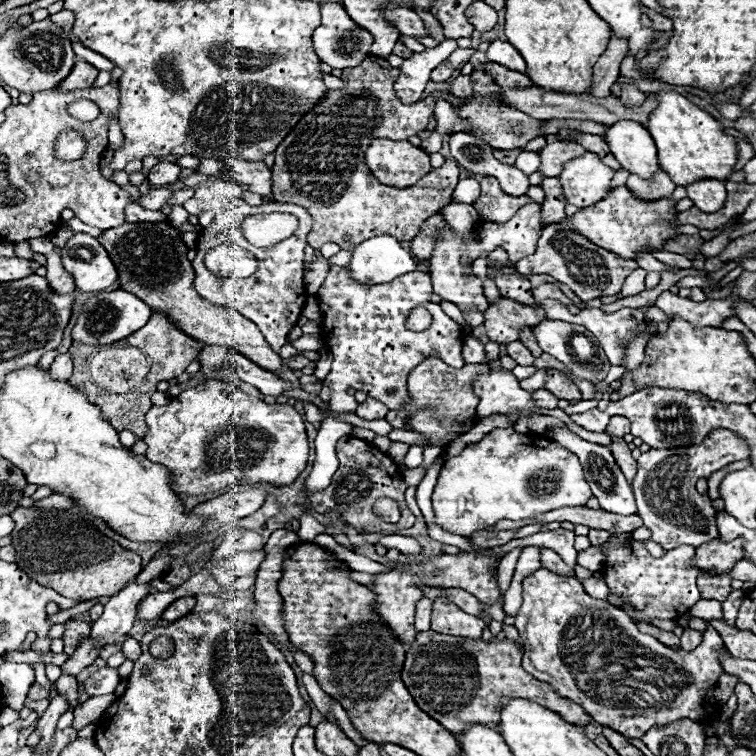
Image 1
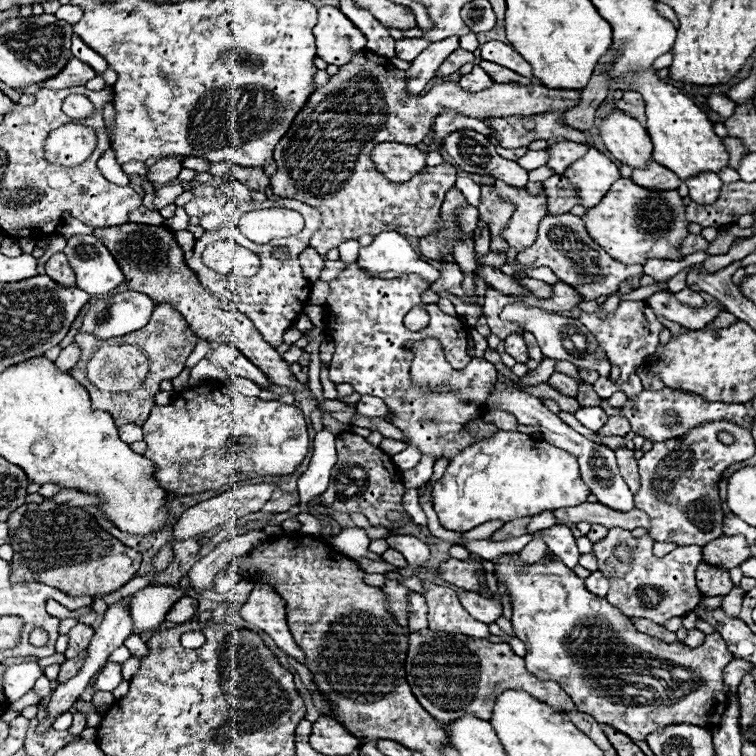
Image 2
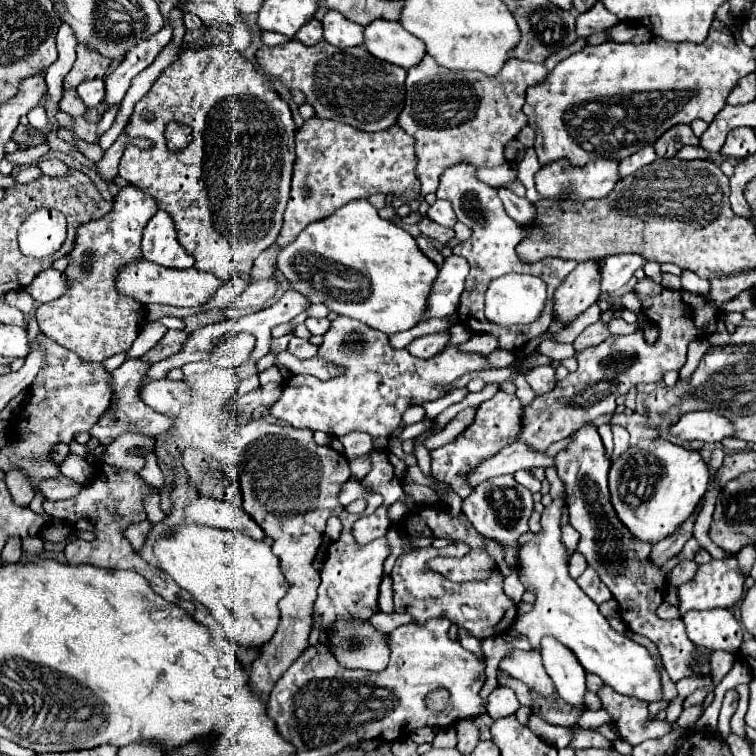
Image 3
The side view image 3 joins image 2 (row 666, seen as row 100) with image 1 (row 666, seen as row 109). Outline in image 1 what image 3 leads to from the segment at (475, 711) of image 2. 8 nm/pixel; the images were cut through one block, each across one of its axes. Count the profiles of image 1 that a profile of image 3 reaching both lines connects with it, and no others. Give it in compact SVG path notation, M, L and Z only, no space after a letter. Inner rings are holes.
M432 630L418 632L406 652L402 680L414 696L416 704L452 734L460 734L468 724L474 722L496 730L500 706L506 704L506 700L512 696L534 700L536 704L558 712L564 720L576 726L584 726L590 720L590 716L582 712L578 704L558 696L550 684L542 684L522 668L522 652L512 640L486 642L438 634Z

